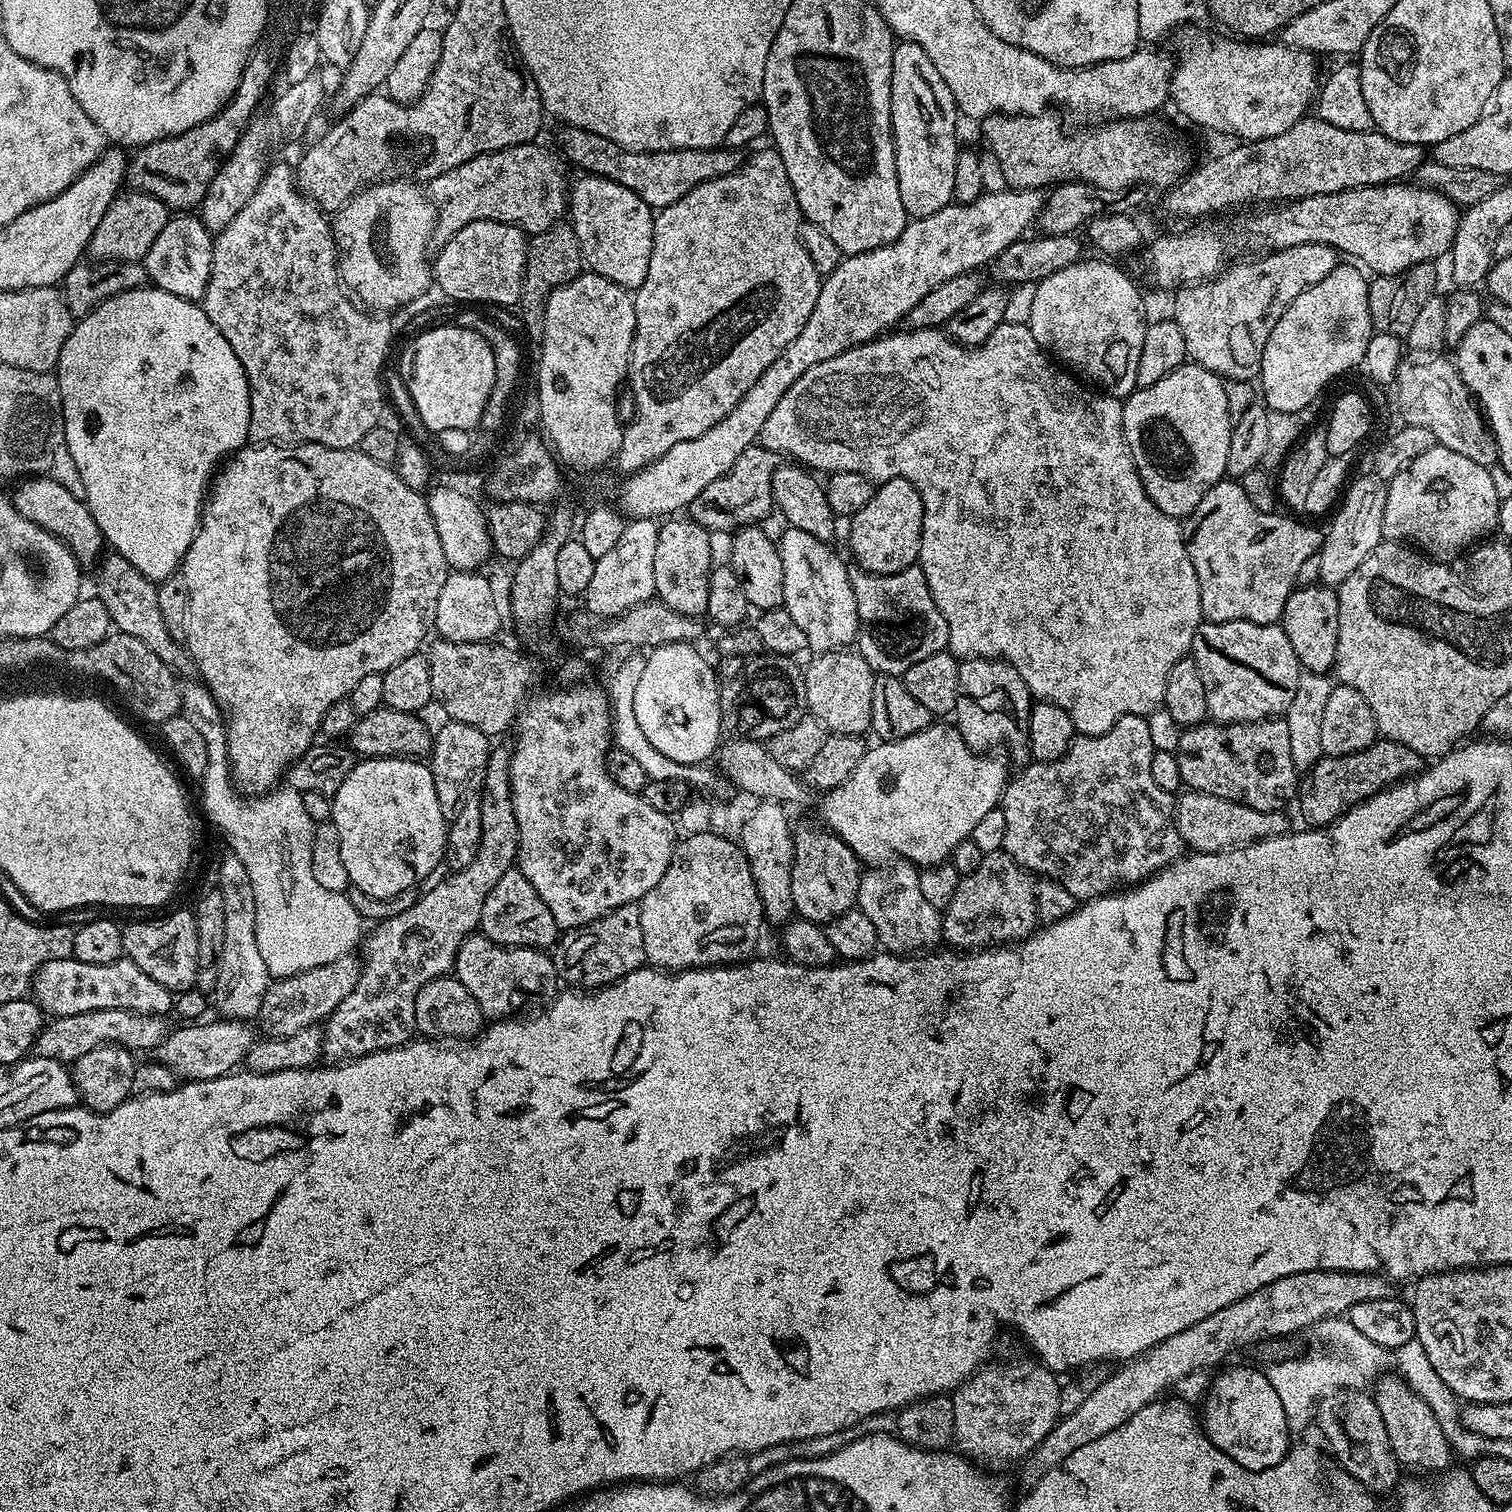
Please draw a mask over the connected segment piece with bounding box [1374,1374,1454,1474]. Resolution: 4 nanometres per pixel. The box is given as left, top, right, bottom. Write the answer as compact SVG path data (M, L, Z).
M1385 1374L1375 1381L1374 1395L1378 1410L1382 1410L1382 1422L1386 1422L1386 1434L1390 1434L1390 1446L1396 1459L1405 1469L1417 1468L1420 1472L1436 1474L1447 1469L1451 1465L1448 1463L1454 1460L1454 1453L1434 1410L1399 1375L1392 1375Z

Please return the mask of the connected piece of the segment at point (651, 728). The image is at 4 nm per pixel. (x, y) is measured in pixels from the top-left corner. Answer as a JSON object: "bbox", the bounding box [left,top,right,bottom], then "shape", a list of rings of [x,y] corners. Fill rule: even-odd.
{"bbox":[634,644,721,765],"shape":[[[667,644],[651,649],[643,657],[644,669],[642,678],[638,678],[638,687],[634,690],[634,718],[638,718],[638,726],[642,726],[642,734],[650,741],[650,746],[658,750],[658,754],[666,754],[666,758],[679,764],[703,765],[703,760],[710,761],[717,755],[721,747],[720,732],[720,689],[721,681],[711,663],[704,661],[696,644]]]}

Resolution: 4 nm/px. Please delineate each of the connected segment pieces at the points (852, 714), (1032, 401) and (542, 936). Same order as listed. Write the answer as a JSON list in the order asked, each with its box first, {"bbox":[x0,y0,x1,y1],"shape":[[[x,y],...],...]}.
[{"bbox":[804,650,877,736],"shape":[[[841,650],[838,652],[822,652],[811,657],[813,660],[804,668],[804,681],[806,682],[806,702],[808,712],[815,716],[829,733],[837,736],[859,736],[865,735],[872,727],[872,715],[870,705],[874,703],[874,682],[877,673],[862,658],[859,651]]]},{"bbox":[758,324,1202,736],"shape":[[[1000,324],[986,342],[975,346],[958,344],[947,331],[939,328],[900,331],[859,344],[826,362],[818,362],[818,366],[810,366],[810,370],[778,398],[778,406],[774,406],[770,418],[766,418],[758,443],[777,454],[785,452],[788,455],[785,457],[817,473],[860,472],[873,482],[897,476],[906,478],[906,482],[918,490],[924,507],[918,567],[924,571],[934,606],[938,606],[946,618],[947,651],[953,656],[961,661],[1003,660],[1014,666],[1033,697],[1045,704],[1062,706],[1082,736],[1106,734],[1123,716],[1151,716],[1163,705],[1166,678],[1170,670],[1174,670],[1174,662],[1191,653],[1192,639],[1202,623],[1200,591],[1181,521],[1158,510],[1142,486],[1124,437],[1123,403],[1115,396],[1093,390],[1071,371],[1057,366],[1053,357],[1040,347],[1027,324]]]},{"bbox":[479,866,562,950],"shape":[[[513,866],[498,878],[494,890],[486,894],[486,902],[482,906],[482,918],[480,919],[479,931],[488,939],[492,939],[498,944],[508,948],[538,948],[543,950],[551,949],[551,944],[555,942],[556,935],[561,935],[562,929],[554,922],[554,914],[550,914],[546,902],[538,898],[538,890],[530,886],[526,874],[522,874],[519,867]]]}]

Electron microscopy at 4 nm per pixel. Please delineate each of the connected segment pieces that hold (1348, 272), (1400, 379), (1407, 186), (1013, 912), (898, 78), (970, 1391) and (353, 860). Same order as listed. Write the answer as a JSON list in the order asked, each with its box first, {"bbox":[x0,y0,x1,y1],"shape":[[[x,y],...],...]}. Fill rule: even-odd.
[{"bbox":[1258,262,1374,411],"shape":[[[1348,262],[1337,263],[1336,268],[1330,270],[1330,274],[1322,278],[1322,282],[1318,282],[1318,286],[1310,286],[1310,290],[1302,290],[1302,294],[1298,294],[1298,298],[1290,302],[1282,318],[1278,318],[1274,330],[1270,330],[1270,338],[1266,338],[1266,350],[1262,350],[1258,388],[1261,393],[1264,391],[1263,403],[1271,411],[1302,410],[1302,406],[1316,404],[1318,400],[1316,395],[1335,376],[1350,371],[1355,364],[1357,367],[1363,361],[1366,346],[1374,331],[1368,301],[1370,280],[1359,267],[1344,263]]]},{"bbox":[1394,354,1500,469],"shape":[[[1440,354],[1417,360],[1420,360],[1417,364],[1401,364],[1394,381],[1401,421],[1410,426],[1423,426],[1434,434],[1439,447],[1454,450],[1462,454],[1462,458],[1470,458],[1470,462],[1478,462],[1478,466],[1491,469],[1500,458],[1496,439],[1480,405],[1462,382],[1455,363],[1451,359],[1443,360]]]},{"bbox":[1248,182,1461,276],"shape":[[[1415,182],[1351,188],[1269,208],[1269,212],[1258,213],[1248,224],[1250,247],[1277,252],[1290,246],[1325,244],[1337,253],[1353,256],[1348,257],[1353,261],[1361,260],[1356,262],[1376,276],[1398,274],[1415,264],[1439,261],[1439,256],[1451,249],[1461,217],[1450,198]]]},{"bbox":[942,850,1037,950],"shape":[[[1002,850],[987,853],[974,874],[961,876],[950,906],[942,910],[943,943],[956,950],[1015,946],[1037,928],[1033,877]]]},{"bbox":[892,40,958,217],"shape":[[[905,40],[897,43],[892,49],[892,139],[896,142],[896,169],[898,170],[898,194],[902,194],[902,206],[908,211],[909,217],[929,216],[938,214],[947,204],[953,203],[952,195],[954,194],[954,166],[956,165],[956,154],[958,143],[956,144],[956,116],[958,109],[954,98],[950,94],[950,86],[942,82],[942,74],[930,62],[930,57],[926,55],[926,50],[918,46],[913,40]]]},{"bbox":[951,1359,1062,1465],"shape":[[[1031,1359],[1004,1360],[1001,1364],[985,1363],[951,1393],[956,1431],[954,1440],[957,1445],[960,1443],[959,1451],[963,1455],[981,1465],[1012,1463],[1015,1465],[1031,1454],[1040,1445],[1042,1438],[1046,1438],[1046,1434],[1050,1434],[1050,1430],[1062,1415],[1060,1384],[1056,1381],[1059,1379],[1057,1373],[1050,1371],[1039,1359]]]},{"bbox":[330,756,446,898],"shape":[[[402,756],[361,759],[354,766],[354,770],[350,770],[350,774],[346,774],[346,782],[342,782],[342,786],[338,786],[336,795],[331,797],[331,801],[332,818],[330,823],[338,830],[338,846],[342,846],[342,866],[346,866],[349,885],[359,892],[365,892],[374,898],[394,898],[394,894],[402,894],[402,890],[420,886],[420,883],[436,867],[441,867],[446,843],[446,821],[442,818],[442,809],[438,807],[438,794],[434,794],[434,778],[432,777],[431,767],[427,763],[416,758]]]}]

